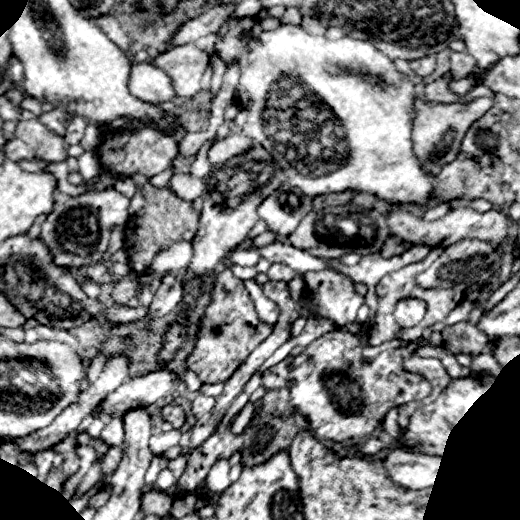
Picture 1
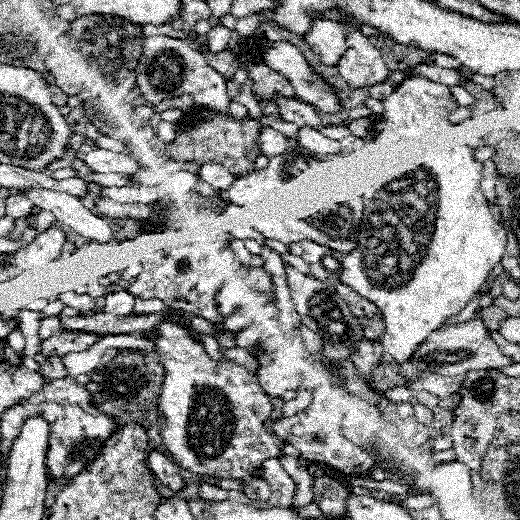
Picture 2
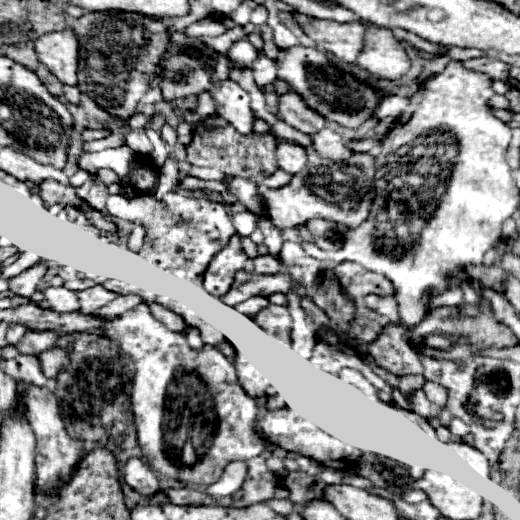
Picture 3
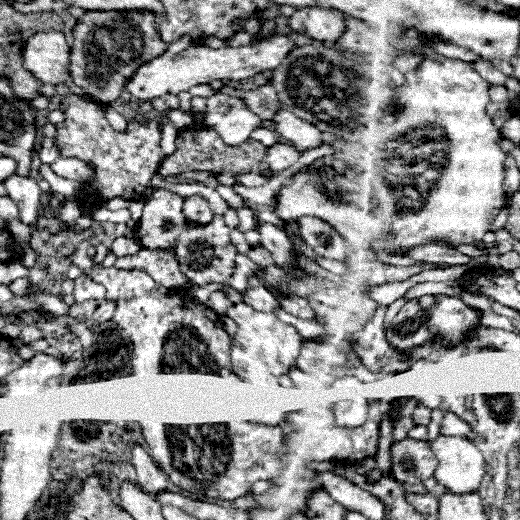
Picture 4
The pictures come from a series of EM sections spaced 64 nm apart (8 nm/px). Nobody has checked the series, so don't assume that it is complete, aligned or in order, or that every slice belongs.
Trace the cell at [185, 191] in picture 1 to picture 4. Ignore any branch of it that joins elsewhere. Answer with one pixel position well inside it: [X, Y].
[281, 156]

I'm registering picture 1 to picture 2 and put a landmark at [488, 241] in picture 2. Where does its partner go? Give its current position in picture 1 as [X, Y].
[364, 58]

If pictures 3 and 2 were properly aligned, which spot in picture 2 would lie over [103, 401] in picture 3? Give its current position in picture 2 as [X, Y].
[126, 394]

